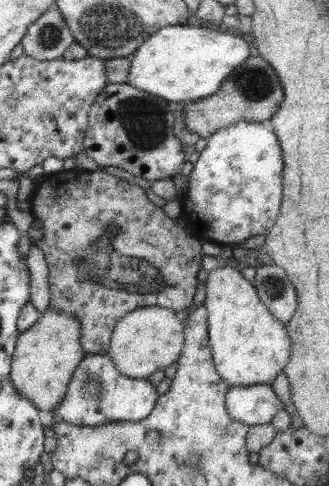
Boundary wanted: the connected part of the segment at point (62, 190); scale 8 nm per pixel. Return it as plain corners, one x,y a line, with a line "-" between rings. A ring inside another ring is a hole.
80,168
46,174
34,187
30,211
44,224
44,237
36,243
46,256
50,283
50,308
75,314
80,320
80,343
88,355
110,351
116,324
136,308
158,306
180,314
193,303
204,253
197,235
186,234
175,219
155,205
146,191
116,171

